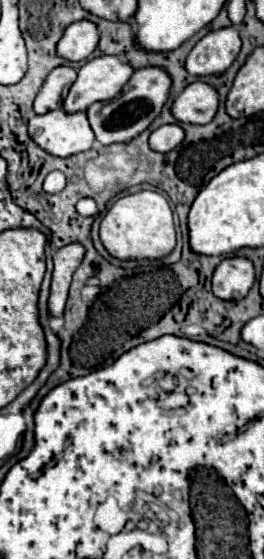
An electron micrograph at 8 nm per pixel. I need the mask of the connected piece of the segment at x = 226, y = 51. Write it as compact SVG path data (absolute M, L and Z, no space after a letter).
M234 25L210 31L190 51L186 69L192 75L220 75L234 63L240 45L240 33Z

